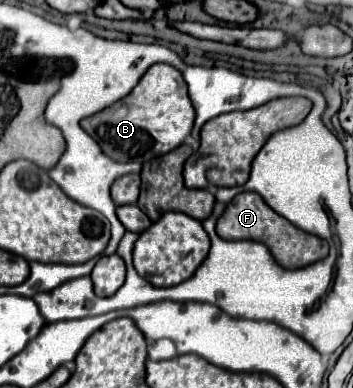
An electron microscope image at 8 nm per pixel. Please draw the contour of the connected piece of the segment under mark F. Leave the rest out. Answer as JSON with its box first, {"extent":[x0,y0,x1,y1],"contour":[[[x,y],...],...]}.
{"extent":[216,192,328,268],"contour":[[[242,192],[242,194],[234,196],[232,202],[228,204],[226,212],[218,218],[216,232],[224,240],[256,240],[256,242],[266,244],[268,250],[272,252],[274,260],[284,268],[302,268],[306,264],[318,262],[328,256],[326,240],[296,228],[292,222],[288,222],[286,218],[276,214],[256,192]]]}

